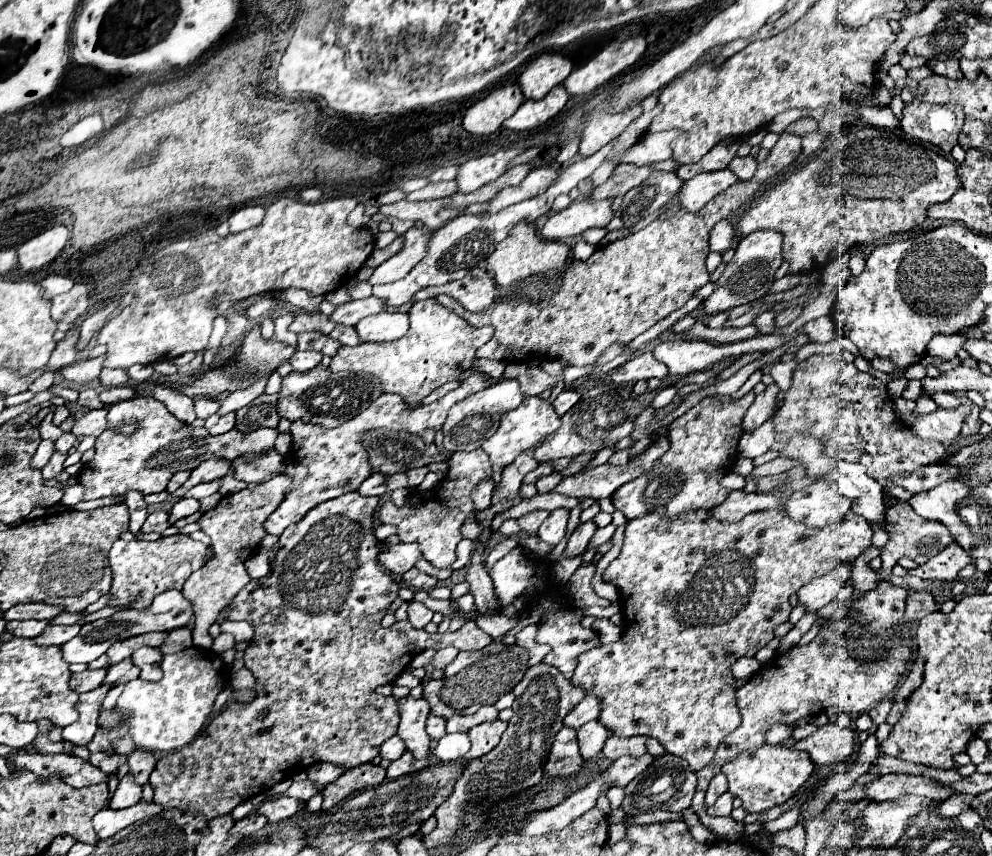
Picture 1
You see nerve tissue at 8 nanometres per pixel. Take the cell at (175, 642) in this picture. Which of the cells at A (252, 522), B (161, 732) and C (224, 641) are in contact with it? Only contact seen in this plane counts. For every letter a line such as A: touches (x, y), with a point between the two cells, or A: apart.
A: touches (192, 638)
B: touches (177, 651)
C: apart

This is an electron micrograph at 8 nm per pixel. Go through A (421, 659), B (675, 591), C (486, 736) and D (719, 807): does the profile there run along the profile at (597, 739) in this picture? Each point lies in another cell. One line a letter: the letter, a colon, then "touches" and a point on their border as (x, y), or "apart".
A: apart
B: touches (603, 725)
C: apart
D: apart

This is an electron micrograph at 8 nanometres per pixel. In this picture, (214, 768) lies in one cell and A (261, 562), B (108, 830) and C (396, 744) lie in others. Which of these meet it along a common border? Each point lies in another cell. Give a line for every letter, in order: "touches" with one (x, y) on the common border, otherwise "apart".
A: touches (269, 569)
B: touches (158, 804)
C: touches (383, 742)

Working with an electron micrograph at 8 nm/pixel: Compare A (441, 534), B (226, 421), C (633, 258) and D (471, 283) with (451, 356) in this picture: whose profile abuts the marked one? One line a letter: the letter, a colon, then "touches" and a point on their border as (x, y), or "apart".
A: apart
B: apart
C: touches (468, 323)
D: touches (425, 299)

